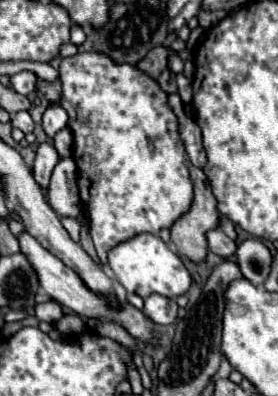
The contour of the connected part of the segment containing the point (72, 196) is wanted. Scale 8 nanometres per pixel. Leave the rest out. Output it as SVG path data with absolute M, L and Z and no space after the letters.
M62 158L52 172L48 188L48 204L58 216L78 216L82 202L78 196L78 172L72 158Z

